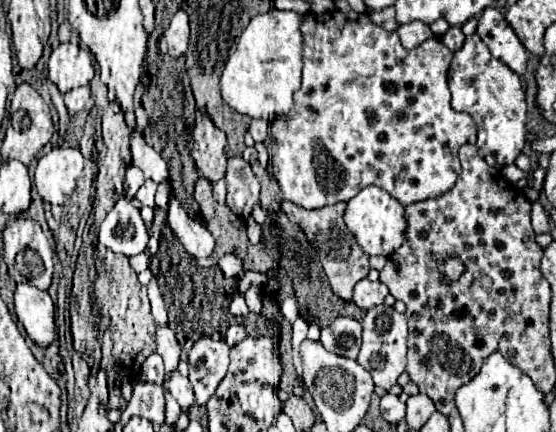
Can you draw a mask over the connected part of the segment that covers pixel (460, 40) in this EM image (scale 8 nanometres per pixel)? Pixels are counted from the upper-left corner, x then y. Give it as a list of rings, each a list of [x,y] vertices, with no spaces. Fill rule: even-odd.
[[[450,26],[450,30],[442,36],[442,44],[444,44],[450,52],[460,50],[462,44],[464,44],[464,34],[462,34],[460,26]]]

